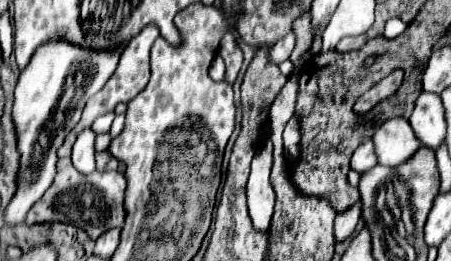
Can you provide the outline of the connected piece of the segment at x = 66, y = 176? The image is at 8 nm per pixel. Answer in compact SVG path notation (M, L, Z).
M59 159L53 185L31 207L25 223L27 225L51 223L51 221L73 223L75 227L85 229L91 239L97 239L107 229L123 225L123 221L125 221L125 209L123 209L125 185L127 185L125 175L121 171L105 171L105 173L95 171L91 175L83 175L73 167L71 159Z

